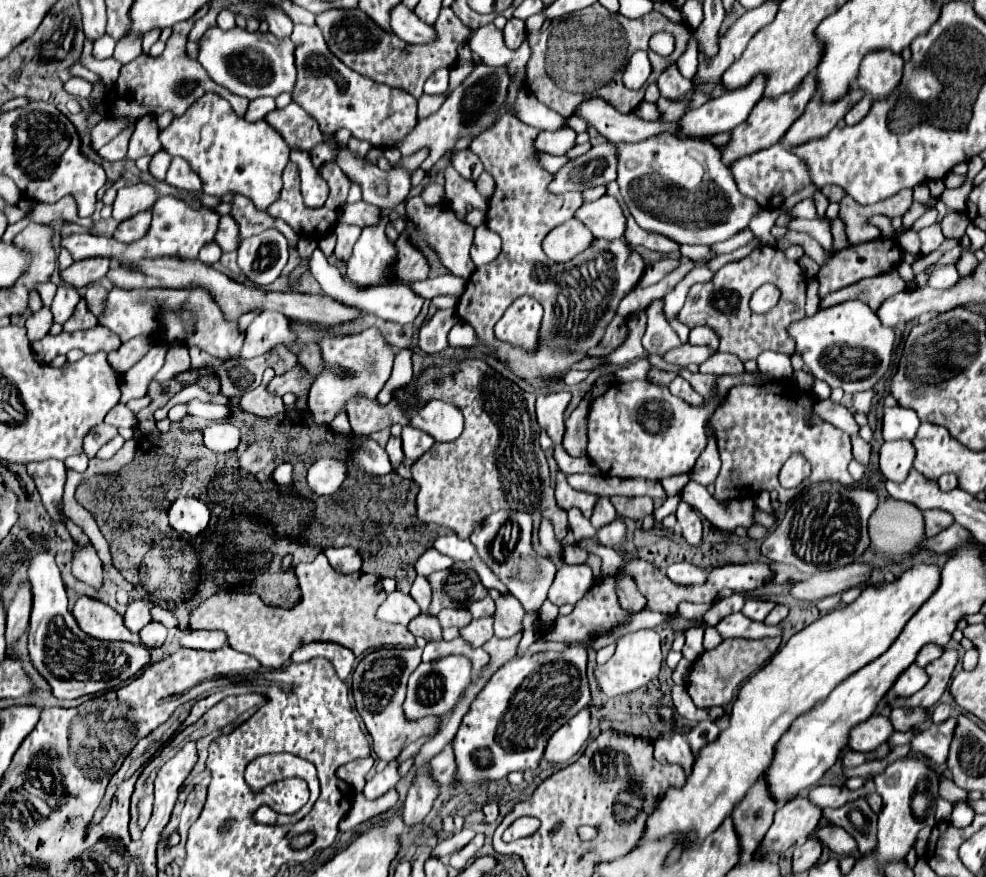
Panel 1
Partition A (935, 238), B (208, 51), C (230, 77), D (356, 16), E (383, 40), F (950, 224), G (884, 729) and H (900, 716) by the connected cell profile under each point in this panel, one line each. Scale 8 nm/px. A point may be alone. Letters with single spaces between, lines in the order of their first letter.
A
B C
D E
F
G
H

